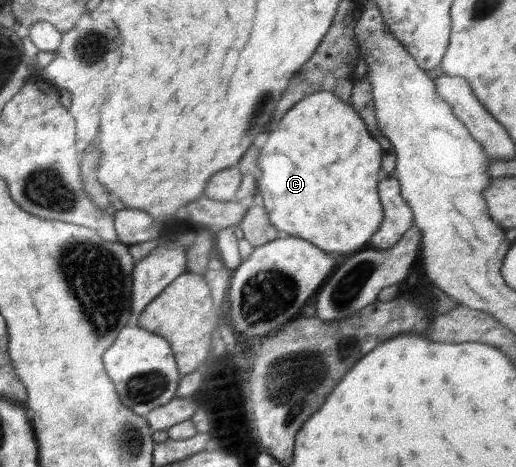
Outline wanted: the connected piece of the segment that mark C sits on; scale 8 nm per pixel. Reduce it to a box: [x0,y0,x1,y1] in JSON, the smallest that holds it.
[257,90,384,255]

